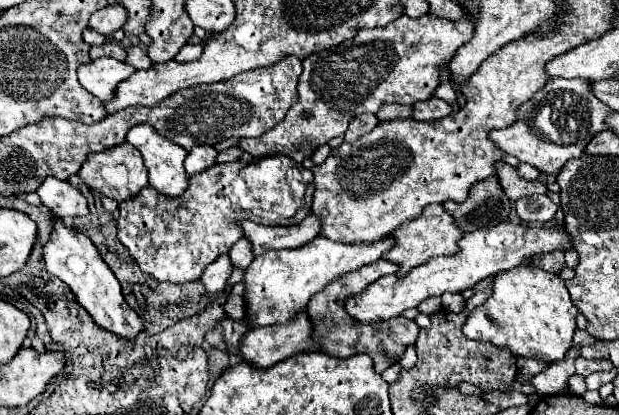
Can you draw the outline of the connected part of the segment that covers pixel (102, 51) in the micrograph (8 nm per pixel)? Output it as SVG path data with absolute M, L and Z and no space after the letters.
M103 43L91 47L91 59L99 59L99 57L113 57L117 61L125 61L125 49L117 43Z

